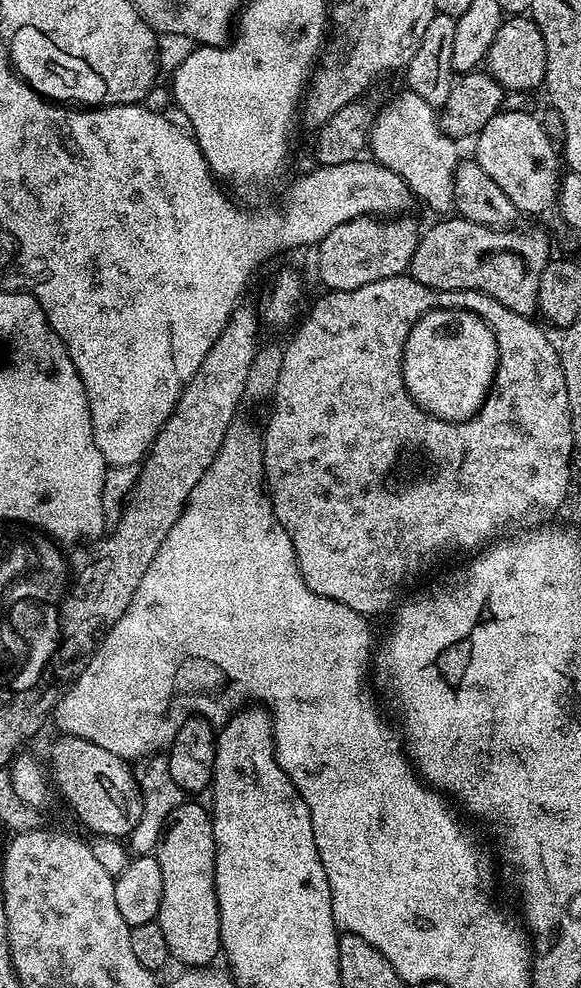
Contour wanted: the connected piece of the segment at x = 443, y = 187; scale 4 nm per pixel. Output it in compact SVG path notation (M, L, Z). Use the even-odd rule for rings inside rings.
M404 90L401 96L396 96L378 115L370 125L370 152L380 164L385 164L387 168L399 173L407 181L409 188L417 197L420 196L433 208L436 214L444 214L447 208L451 209L456 195L456 156L457 141L448 137L440 128L440 121L437 113L431 104L427 104L418 94L410 90Z

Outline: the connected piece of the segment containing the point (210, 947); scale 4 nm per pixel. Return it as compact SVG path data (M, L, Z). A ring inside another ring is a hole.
M191 802L179 804L168 818L168 823L163 829L160 842L154 849L154 855L156 861L162 866L162 882L164 883L164 889L162 890L162 906L160 907L158 923L162 934L166 934L166 946L168 947L169 953L171 953L173 957L177 956L177 958L184 963L184 966L204 966L200 964L210 963L216 955L219 957L222 952L220 946L220 911L218 910L218 898L216 897L216 838L214 836L214 830L212 829L212 818L209 809L205 807L205 805L203 808L202 805L191 804Z

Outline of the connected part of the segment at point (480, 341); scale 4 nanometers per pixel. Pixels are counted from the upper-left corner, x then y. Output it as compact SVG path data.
M435 307L411 328L403 348L403 382L411 398L439 420L460 423L475 417L495 383L500 351L493 329L476 312L456 307Z

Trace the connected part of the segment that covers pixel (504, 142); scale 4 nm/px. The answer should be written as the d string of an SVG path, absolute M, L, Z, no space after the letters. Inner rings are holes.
M508 111L497 112L490 122L486 122L480 135L475 137L474 158L486 170L486 174L490 174L490 178L502 186L502 194L506 194L506 198L510 198L510 202L514 202L521 213L544 212L557 203L562 177L562 160L557 145L556 148L552 145L538 117L528 112Z

